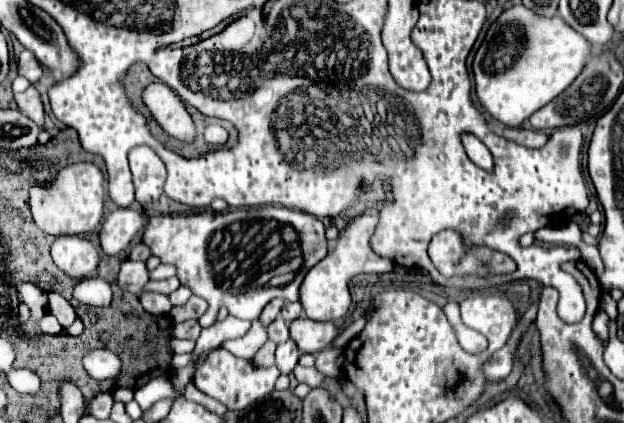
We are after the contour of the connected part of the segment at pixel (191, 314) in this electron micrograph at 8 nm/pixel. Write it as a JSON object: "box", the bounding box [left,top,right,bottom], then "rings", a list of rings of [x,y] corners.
{"box":[170,296,208,322],"rings":[[[192,296],[182,308],[172,308],[170,316],[174,322],[184,322],[184,320],[198,320],[204,312],[208,310],[208,304],[200,296]]]}

